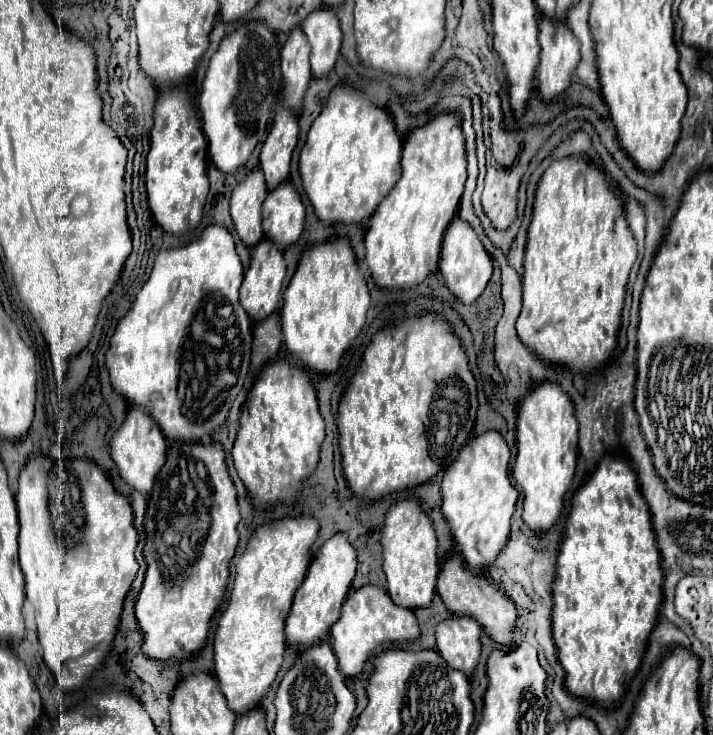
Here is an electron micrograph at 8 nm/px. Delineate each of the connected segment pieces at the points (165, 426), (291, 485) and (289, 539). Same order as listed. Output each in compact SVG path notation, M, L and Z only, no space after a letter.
M208 225L202 231L202 235L196 241L188 243L186 247L166 249L166 251L160 251L156 255L150 279L138 291L138 295L136 295L130 311L116 325L116 331L114 331L112 339L110 339L110 347L108 347L108 353L106 353L106 367L110 371L112 387L114 387L116 393L120 393L122 397L126 397L132 405L138 405L138 407L146 409L156 419L156 423L160 425L162 433L168 439L174 439L174 441L200 441L204 435L210 435L218 425L222 425L226 421L232 401L242 391L242 385L244 385L246 375L248 375L250 343L252 343L252 329L250 329L252 323L250 323L248 313L244 311L244 307L238 301L238 289L242 285L242 273L244 273L244 269L242 269L240 257L238 257L236 249L234 249L234 239L228 233L228 229L222 227L222 225Z
M284 355L276 357L276 361L270 361L262 369L260 377L248 391L248 397L240 413L240 429L232 449L234 467L238 471L238 477L246 485L250 497L254 499L254 505L264 507L276 501L294 501L294 495L300 491L302 481L316 469L322 441L324 441L324 419L318 411L316 391L312 387L310 375L296 363L292 363L290 367Z
M314 517L278 519L260 525L250 535L246 551L236 563L230 599L218 619L214 635L216 679L234 713L246 713L256 707L276 679L286 651L284 621L294 591L300 587L308 571L310 547L316 541L316 535L318 521Z

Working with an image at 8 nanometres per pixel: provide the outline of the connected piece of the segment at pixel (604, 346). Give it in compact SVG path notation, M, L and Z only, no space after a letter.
M570 155L562 161L552 161L542 173L536 195L532 221L528 227L524 275L522 275L522 313L516 321L516 331L526 347L550 363L560 363L574 373L576 387L584 387L582 373L588 373L606 363L616 347L620 313L624 305L624 287L630 269L636 261L636 241L628 229L626 209L610 189L602 167L588 159Z

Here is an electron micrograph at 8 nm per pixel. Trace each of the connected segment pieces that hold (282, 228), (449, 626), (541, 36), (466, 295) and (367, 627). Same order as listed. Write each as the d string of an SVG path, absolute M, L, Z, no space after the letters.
M290 181L270 189L264 205L264 233L278 243L280 249L296 243L304 229L304 205Z
M452 615L436 627L436 649L452 669L470 675L480 657L480 631L476 619Z
M540 17L538 21L538 43L540 43L540 63L538 63L538 87L544 101L560 95L568 85L574 69L580 61L580 43L566 25L566 21L552 21L550 17Z
M454 217L452 223L446 229L444 241L442 241L442 251L440 251L440 263L438 263L438 271L442 273L446 287L462 301L462 303L472 303L480 297L480 293L484 291L486 283L492 277L492 259L486 253L484 245L480 243L478 235L474 233L474 229L462 221L460 217Z
M366 585L346 597L340 619L336 621L336 625L332 625L330 635L340 671L346 677L354 677L362 671L366 659L378 645L386 641L414 641L420 635L420 629L416 623L416 615L410 609L394 605L382 587Z

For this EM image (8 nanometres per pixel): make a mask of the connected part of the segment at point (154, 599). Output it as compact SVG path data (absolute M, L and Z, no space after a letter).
M174 443L168 451L168 461L160 471L160 481L150 493L144 529L146 529L146 577L142 591L138 593L136 619L144 635L144 653L150 659L186 659L204 647L210 619L216 613L226 585L228 585L228 563L234 557L238 545L236 525L240 521L236 487L226 469L226 455L220 443L196 443L184 445Z

